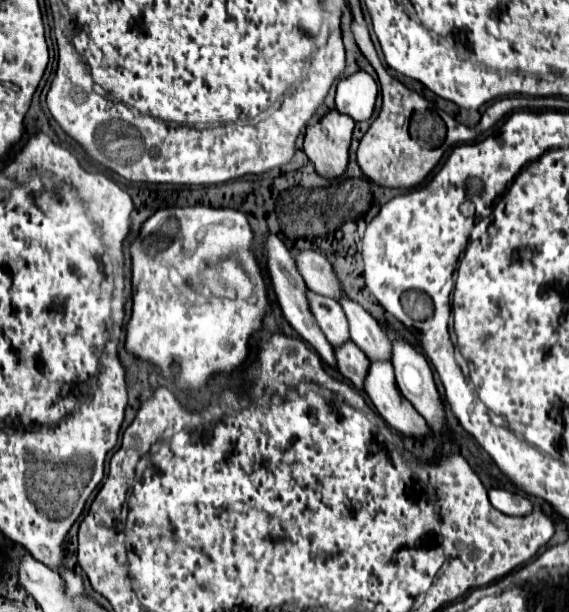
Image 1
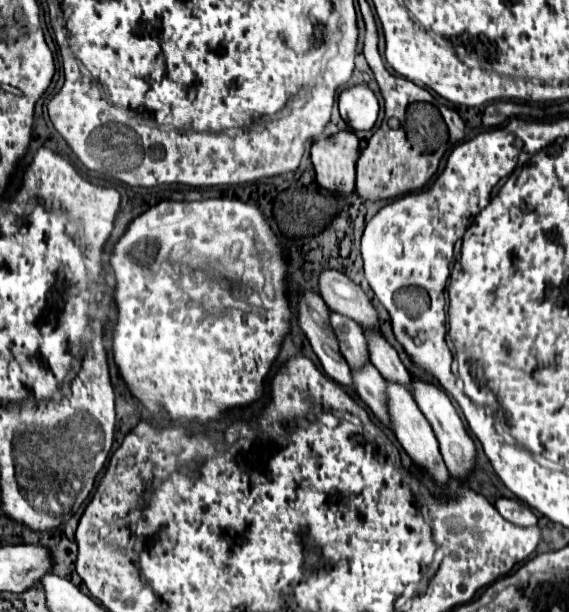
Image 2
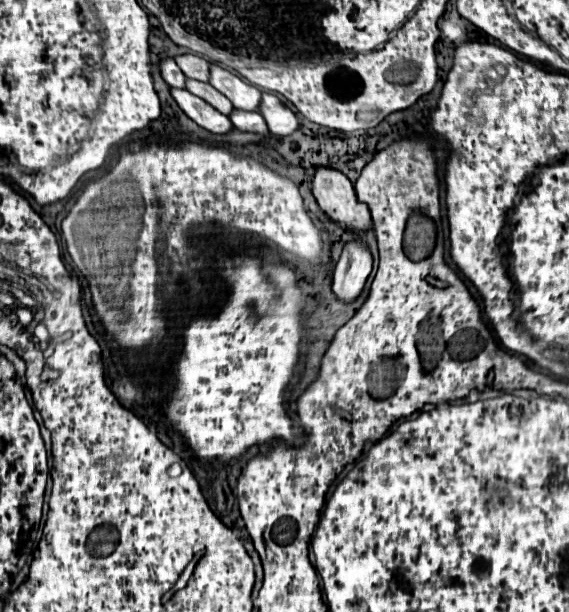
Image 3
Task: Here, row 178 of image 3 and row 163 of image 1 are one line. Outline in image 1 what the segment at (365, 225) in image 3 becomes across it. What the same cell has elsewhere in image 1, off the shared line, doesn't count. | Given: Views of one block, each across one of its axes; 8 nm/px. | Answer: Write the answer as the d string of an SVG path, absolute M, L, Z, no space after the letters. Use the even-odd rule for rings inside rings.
M338 110L328 112L320 124L308 128L304 138L304 152L314 164L318 176L334 180L346 172L352 130L354 120L340 114Z

